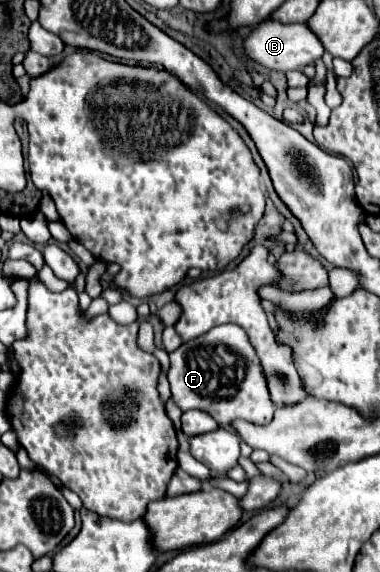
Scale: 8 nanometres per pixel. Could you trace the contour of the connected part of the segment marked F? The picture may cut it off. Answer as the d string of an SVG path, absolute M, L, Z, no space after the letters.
M227 323L213 327L195 341L183 343L177 351L169 353L169 357L171 369L167 377L171 397L181 411L205 411L219 425L227 425L233 419L245 419L257 425L267 425L271 421L275 405L269 399L255 349L239 325Z

